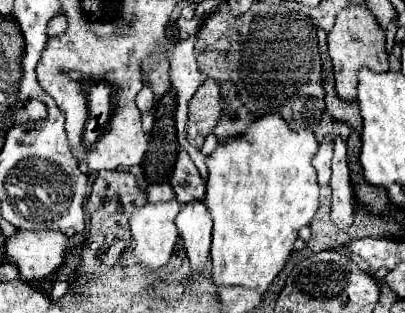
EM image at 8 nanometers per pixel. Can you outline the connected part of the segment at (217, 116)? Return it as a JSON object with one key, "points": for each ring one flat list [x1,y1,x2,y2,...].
{"points":[[207,78,189,104,189,122,187,122,187,140,195,148,201,148,205,136,213,132,215,124,221,120,223,100,221,88,213,78]]}

